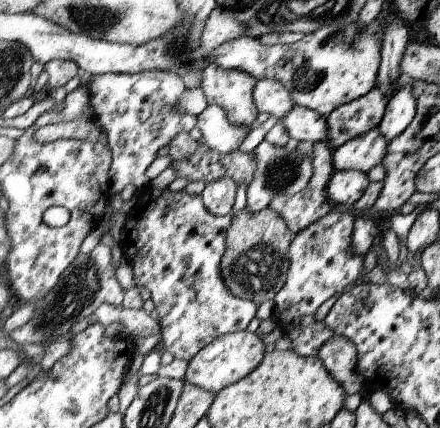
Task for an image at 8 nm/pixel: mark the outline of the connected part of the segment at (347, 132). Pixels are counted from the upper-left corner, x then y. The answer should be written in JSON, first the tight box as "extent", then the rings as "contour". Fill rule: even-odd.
{"extent":[327,86,389,150],"contour":[[[377,86],[360,99],[342,104],[327,116],[327,142],[333,150],[371,129],[379,126],[389,97],[385,97]]]}

